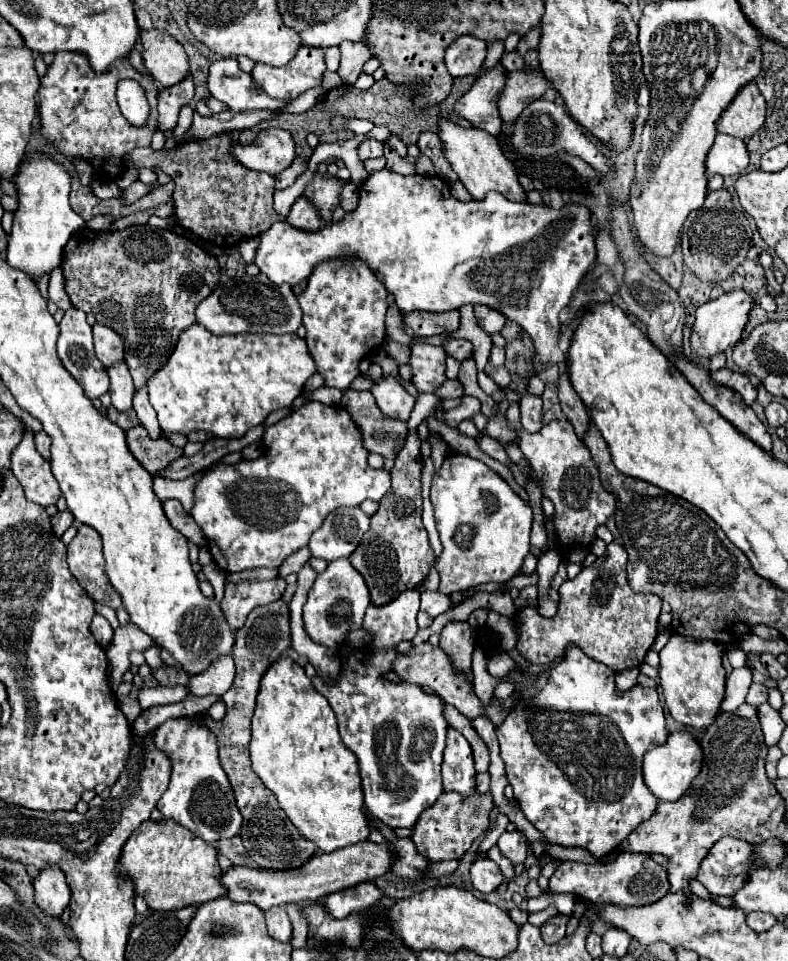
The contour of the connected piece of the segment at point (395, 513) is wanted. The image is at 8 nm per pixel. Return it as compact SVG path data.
M417 428L409 432L403 450L395 458L391 470L393 486L381 498L379 510L371 516L371 528L365 532L357 550L349 556L351 564L365 578L365 584L371 592L373 606L385 606L393 602L401 592L417 588L429 574L435 552L429 546L427 530L421 524L421 466L423 458L419 452L421 438Z

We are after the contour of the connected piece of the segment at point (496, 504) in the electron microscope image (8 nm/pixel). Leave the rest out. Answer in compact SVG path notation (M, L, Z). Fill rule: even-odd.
M449 454L443 466L433 476L431 504L435 510L439 540L443 544L443 552L435 562L435 570L439 572L439 592L449 596L455 592L463 592L467 588L481 586L485 582L505 584L517 574L517 570L523 564L523 558L529 554L533 512L497 472L493 472L487 464L471 456Z

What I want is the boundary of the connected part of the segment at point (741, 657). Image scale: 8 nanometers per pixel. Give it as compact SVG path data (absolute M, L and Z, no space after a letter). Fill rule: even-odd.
M735 646L735 648L731 648L731 650L727 652L727 658L729 658L729 662L731 662L733 668L743 668L747 654L745 654L739 646Z

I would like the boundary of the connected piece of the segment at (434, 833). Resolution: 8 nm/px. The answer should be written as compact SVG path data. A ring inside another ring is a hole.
M441 794L437 804L433 804L429 810L425 810L417 824L413 826L411 840L415 842L421 856L427 860L461 860L463 854L469 850L475 838L479 838L489 828L489 810L493 808L491 794L479 796L473 794L473 798L457 798L457 794Z

